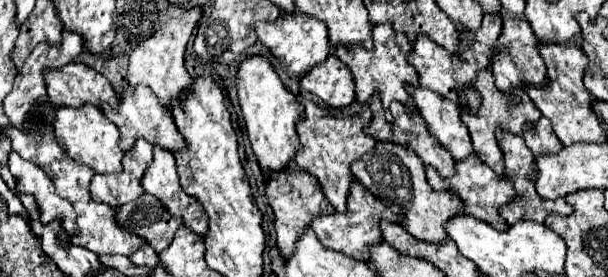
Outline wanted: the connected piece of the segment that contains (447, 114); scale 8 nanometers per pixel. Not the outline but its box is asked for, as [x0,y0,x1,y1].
[415,87,475,161]

